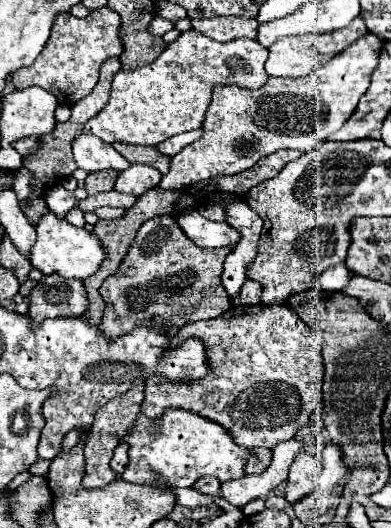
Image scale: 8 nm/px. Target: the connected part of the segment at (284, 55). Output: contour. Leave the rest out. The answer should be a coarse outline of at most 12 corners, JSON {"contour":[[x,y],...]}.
{"contour":[[365,22],[287,36],[269,48],[269,76],[307,76],[367,34]]}

